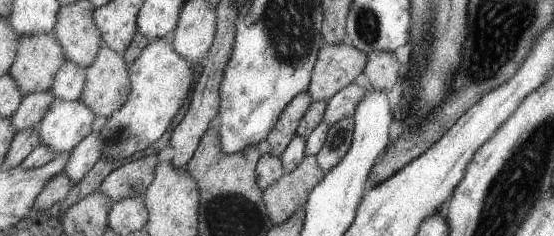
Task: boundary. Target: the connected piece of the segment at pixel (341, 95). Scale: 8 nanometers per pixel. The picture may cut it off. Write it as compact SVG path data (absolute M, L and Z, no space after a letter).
M358 83L341 89L332 99L327 101L327 110L323 121L329 126L336 125L341 119L353 118L358 106L366 97L367 89Z

